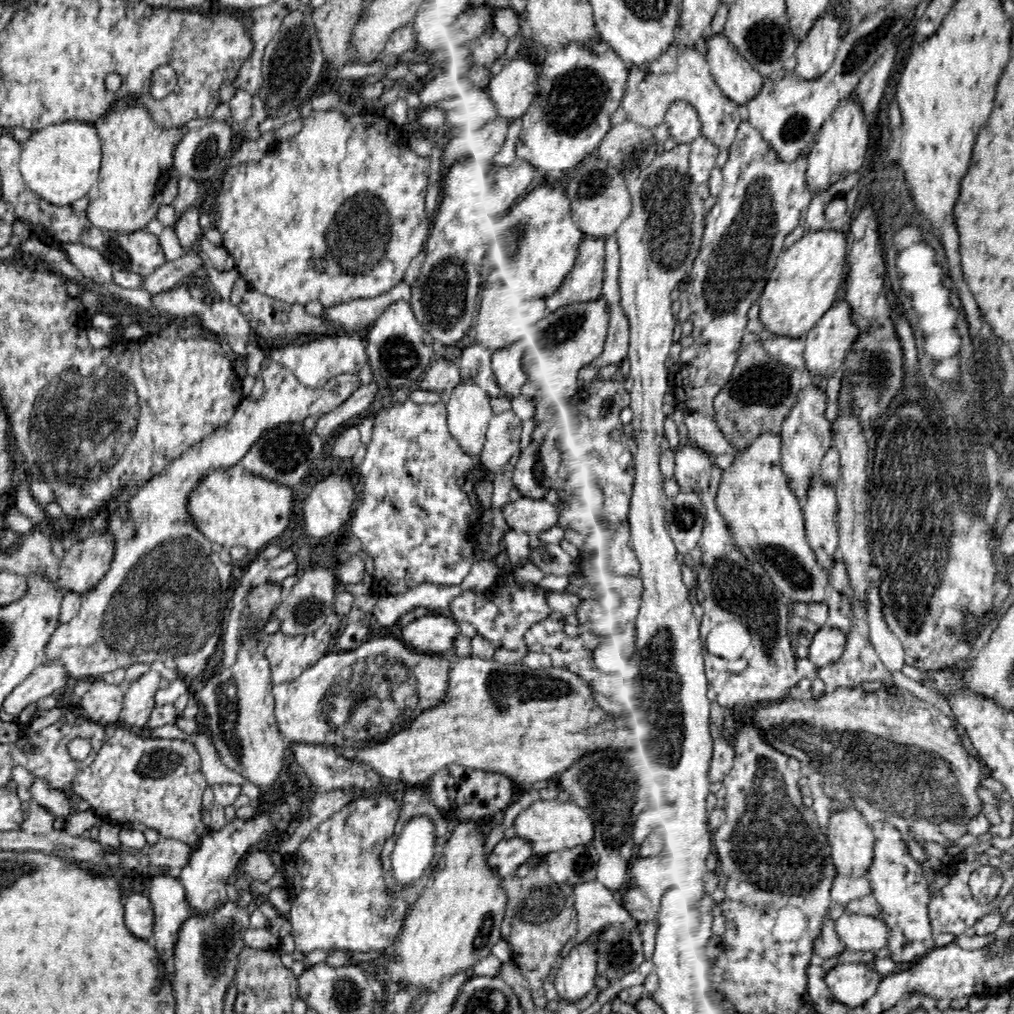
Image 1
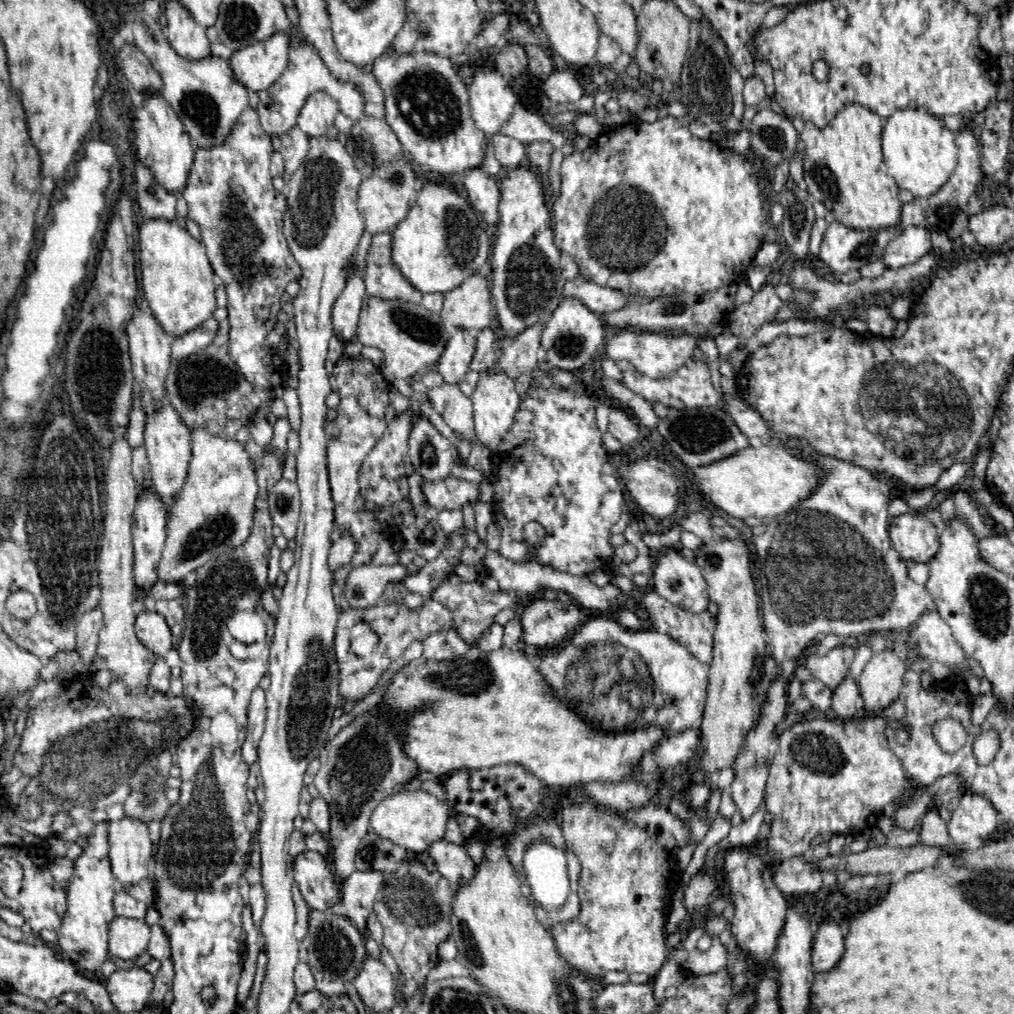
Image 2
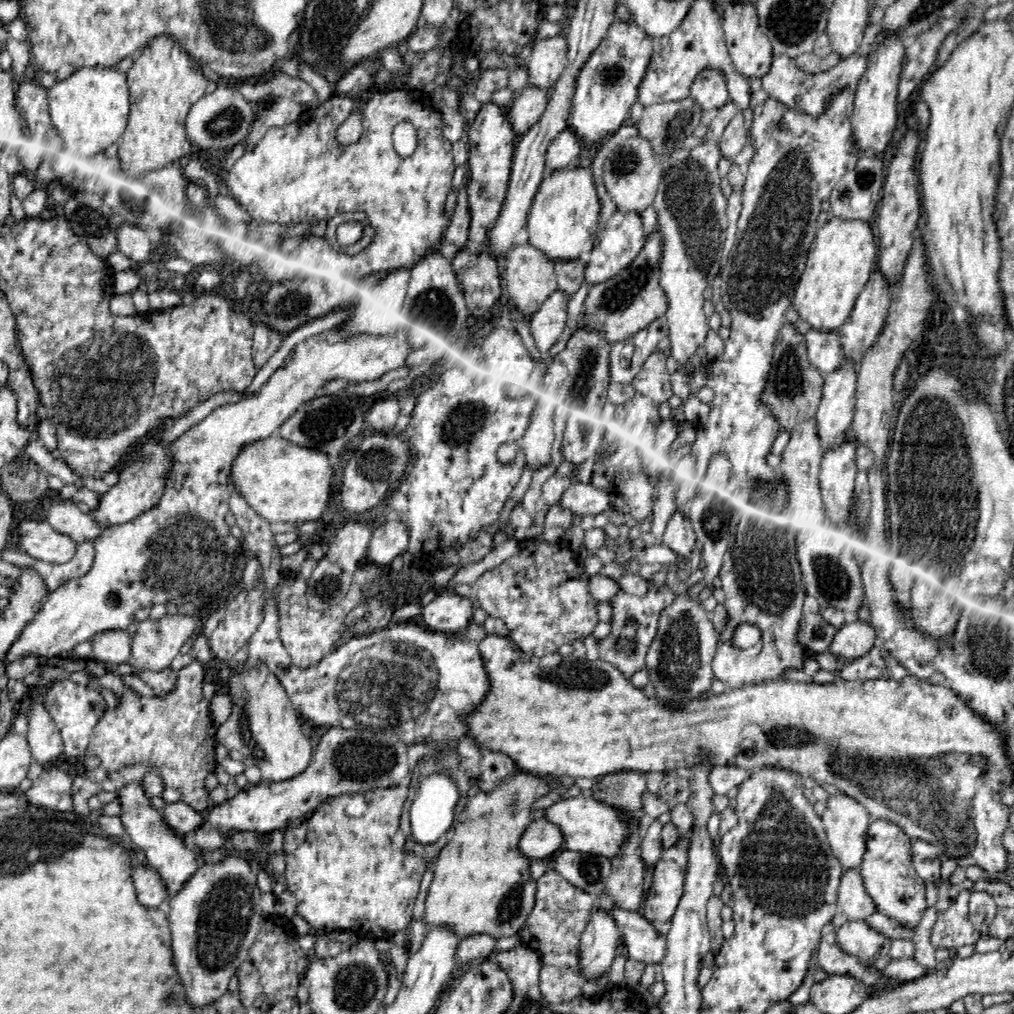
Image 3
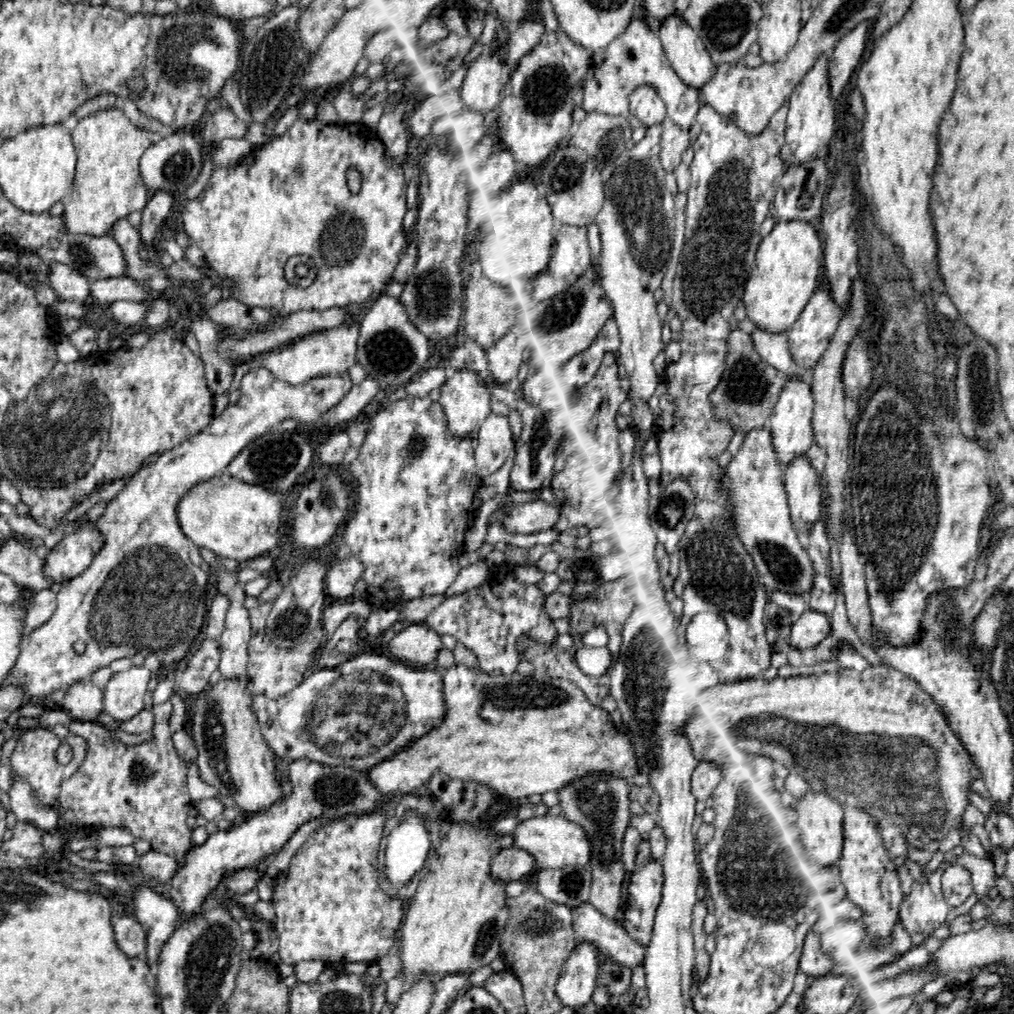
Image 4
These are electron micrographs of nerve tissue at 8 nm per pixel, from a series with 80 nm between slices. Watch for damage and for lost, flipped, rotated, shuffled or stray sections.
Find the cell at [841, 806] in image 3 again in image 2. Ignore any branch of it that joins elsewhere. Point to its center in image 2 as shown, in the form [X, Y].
[130, 855]

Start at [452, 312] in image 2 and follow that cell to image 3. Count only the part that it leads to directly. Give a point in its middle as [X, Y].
[531, 276]

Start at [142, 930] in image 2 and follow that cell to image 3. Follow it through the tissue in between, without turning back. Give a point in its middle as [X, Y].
[856, 937]

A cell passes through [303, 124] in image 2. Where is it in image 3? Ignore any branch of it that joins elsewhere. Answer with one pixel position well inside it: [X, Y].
[709, 89]

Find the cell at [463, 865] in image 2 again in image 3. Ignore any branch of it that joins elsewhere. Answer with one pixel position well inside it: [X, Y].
[541, 840]

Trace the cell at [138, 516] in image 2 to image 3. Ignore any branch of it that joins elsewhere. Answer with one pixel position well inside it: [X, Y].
[837, 477]

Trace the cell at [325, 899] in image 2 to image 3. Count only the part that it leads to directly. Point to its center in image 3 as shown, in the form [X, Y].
[663, 897]

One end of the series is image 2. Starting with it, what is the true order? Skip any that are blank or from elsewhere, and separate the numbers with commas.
2, 1, 4, 3

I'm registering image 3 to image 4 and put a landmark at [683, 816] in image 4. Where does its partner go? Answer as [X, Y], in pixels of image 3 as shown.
[707, 805]

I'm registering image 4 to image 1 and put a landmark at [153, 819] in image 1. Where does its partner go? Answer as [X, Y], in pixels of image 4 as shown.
[139, 835]

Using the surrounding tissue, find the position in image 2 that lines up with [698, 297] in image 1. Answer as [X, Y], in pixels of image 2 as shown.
[274, 283]

